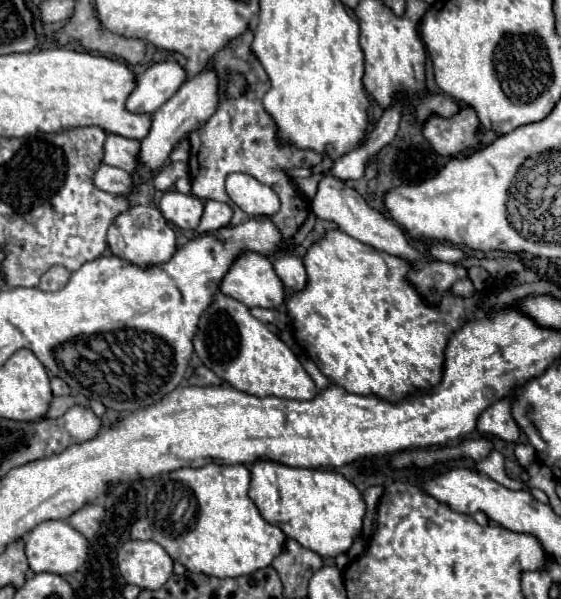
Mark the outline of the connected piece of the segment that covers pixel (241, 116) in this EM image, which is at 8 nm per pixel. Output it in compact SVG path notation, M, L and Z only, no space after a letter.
M246 29L240 37L232 39L222 51L218 51L204 68L213 68L217 72L220 79L219 90L222 94L225 93L226 80L228 80L228 77L223 74L226 74L227 71L231 73L242 73L242 75L246 77L246 81L248 81L248 93L246 93L246 95L240 95L240 97L236 97L236 99L220 99L219 105L216 107L214 115L208 119L208 123L204 123L200 129L196 129L196 131L190 133L190 147L192 147L192 149L190 149L190 161L188 161L188 165L190 165L190 181L192 181L192 191L190 191L190 193L196 195L198 199L214 199L214 201L224 201L224 203L228 203L228 205L234 209L234 217L232 217L232 221L230 221L230 227L234 227L234 225L240 225L240 223L248 221L250 217L248 217L244 211L240 211L240 207L236 207L236 205L230 201L230 197L226 195L226 191L224 191L224 181L226 181L226 177L228 177L230 173L248 173L248 175L252 175L254 179L258 179L260 183L268 185L270 189L274 189L274 191L278 193L280 203L282 203L280 211L272 217L272 223L274 223L274 225L280 229L280 233L282 233L282 243L278 245L278 249L282 251L282 249L286 247L286 241L290 241L290 239L294 237L294 233L300 229L300 225L304 223L304 219L306 219L308 213L310 213L310 201L308 201L298 189L294 189L292 179L286 175L286 171L288 171L288 169L294 169L294 167L318 165L318 163L322 163L322 155L318 155L318 153L314 153L312 150L300 150L291 145L282 145L278 139L276 139L276 125L274 125L272 117L264 111L264 105L262 105L262 97L264 97L264 93L270 89L270 79L268 79L264 67L260 65L260 61L252 55L250 43L252 43L252 31Z

